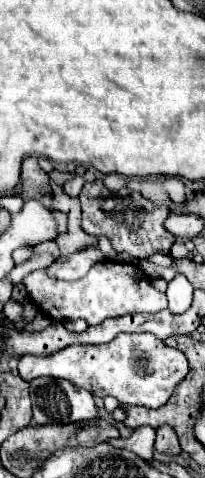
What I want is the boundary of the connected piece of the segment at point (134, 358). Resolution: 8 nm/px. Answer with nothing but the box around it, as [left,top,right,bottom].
[18,333,188,409]

